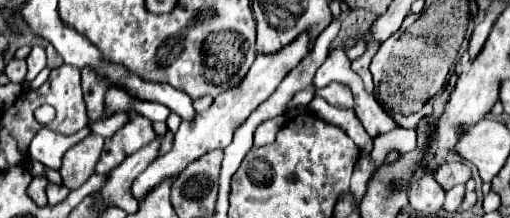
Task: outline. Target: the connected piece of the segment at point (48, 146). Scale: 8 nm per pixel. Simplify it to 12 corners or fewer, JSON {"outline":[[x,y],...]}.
{"outline":[[43,127],[29,145],[29,157],[59,169],[63,153],[89,129],[59,135]]}

